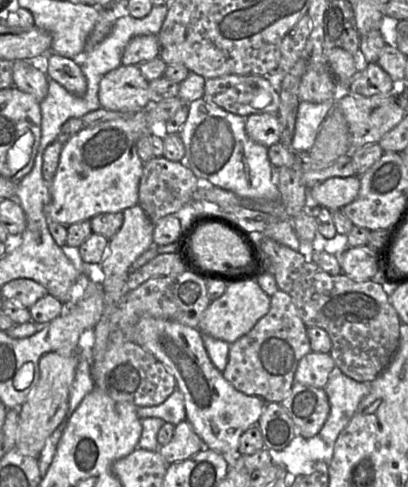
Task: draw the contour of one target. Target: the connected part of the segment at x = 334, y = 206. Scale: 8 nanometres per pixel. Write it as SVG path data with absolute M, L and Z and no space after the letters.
M360 176L332 177L308 189L309 199L330 210L341 210L353 202L360 190Z

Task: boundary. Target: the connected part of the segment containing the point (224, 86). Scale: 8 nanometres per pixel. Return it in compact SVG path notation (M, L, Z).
M232 74L206 79L203 99L243 117L277 114L280 104L274 81L260 75Z

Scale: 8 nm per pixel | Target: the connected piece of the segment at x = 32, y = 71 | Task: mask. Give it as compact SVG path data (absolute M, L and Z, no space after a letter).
M15 60L12 67L13 86L34 96L41 102L48 93L46 74L39 71L27 60Z

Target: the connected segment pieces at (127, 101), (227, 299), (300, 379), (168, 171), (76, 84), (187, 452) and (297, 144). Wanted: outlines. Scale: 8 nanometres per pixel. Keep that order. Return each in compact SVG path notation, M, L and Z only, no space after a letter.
M120 65L105 74L99 84L101 108L109 111L135 113L151 105L148 96L149 81L139 66Z
M254 275L234 281L228 284L222 296L210 301L199 323L201 333L229 344L247 334L268 313L271 303L271 297L260 288L256 280Z
M311 351L299 361L294 383L324 388L335 366L329 353Z
M153 157L144 163L143 174L138 188L138 205L144 210L152 222L176 214L184 205L192 201L200 180L181 162L173 162L165 157Z
M49 51L49 53L44 53L44 54L48 54L47 75L50 78L54 79L62 87L64 87L69 93L71 93L75 96L78 96L78 97L82 97L87 90L87 80L86 80L85 76L83 75L83 73L81 71L82 57L78 58L78 59L70 59L70 58L60 56L56 53L51 52L51 51Z
M183 420L175 426L172 439L158 448L166 463L172 464L184 461L204 448L203 441L194 431L187 420Z
M335 99L322 103L300 101L296 116L294 135L290 149L294 152L309 152L314 145L318 130L328 115L335 107Z

